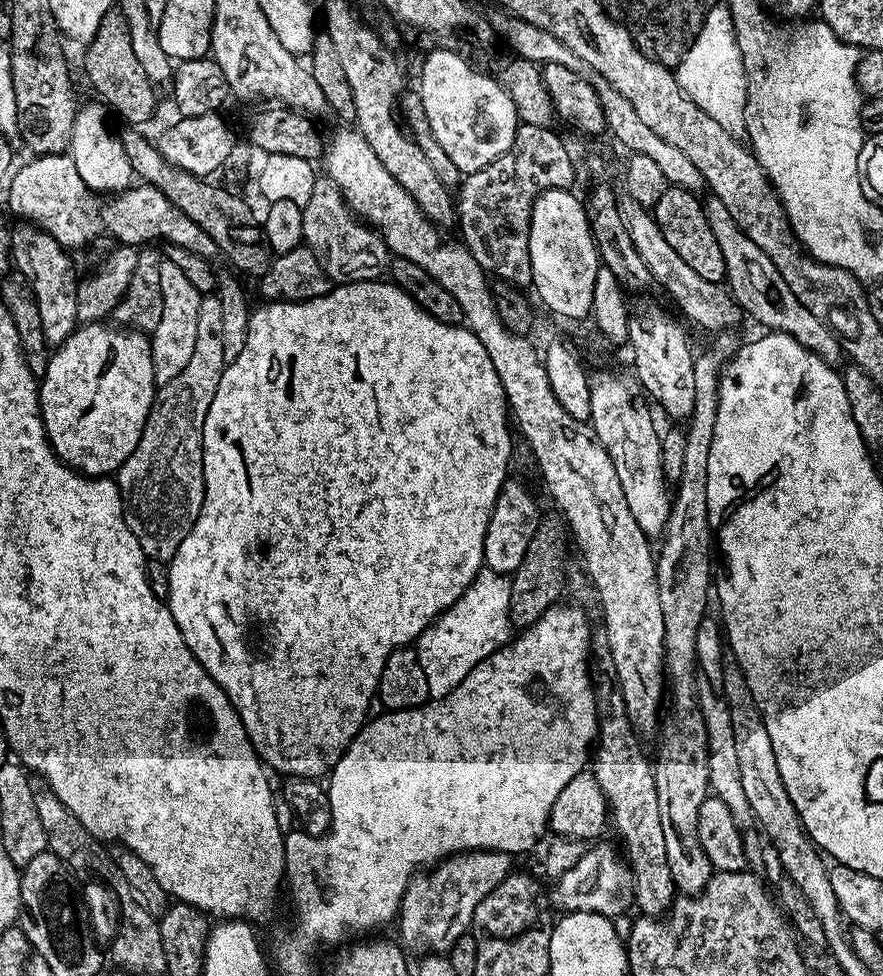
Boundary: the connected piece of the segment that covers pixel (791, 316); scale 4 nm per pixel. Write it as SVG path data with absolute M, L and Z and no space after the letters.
M709 195L707 199L706 213L710 230L714 232L718 250L722 250L725 262L726 288L732 300L738 305L739 311L749 312L764 327L761 329L784 332L797 340L806 350L820 356L825 363L839 365L840 356L842 360L842 349L835 334L825 324L818 322L818 318L814 318L814 314L810 314L810 310L806 310L806 306L802 306L802 302L798 302L794 294L790 294L790 286L782 282L778 266L774 266L774 262L770 262L770 258L766 258L766 254L762 254L762 250L758 250L758 246L754 246L754 242L750 242L750 238L742 234L742 230L738 230L726 206L722 206L722 202L718 202L716 196Z

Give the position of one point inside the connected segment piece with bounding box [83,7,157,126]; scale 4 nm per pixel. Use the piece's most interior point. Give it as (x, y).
(109, 62)

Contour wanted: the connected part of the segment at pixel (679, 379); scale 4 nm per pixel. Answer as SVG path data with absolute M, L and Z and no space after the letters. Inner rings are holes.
M640 304L633 307L629 315L629 336L627 347L632 347L634 375L640 381L641 389L649 392L660 403L660 408L676 422L689 419L694 410L694 351L688 345L688 336L684 328L668 312L663 312L656 304Z

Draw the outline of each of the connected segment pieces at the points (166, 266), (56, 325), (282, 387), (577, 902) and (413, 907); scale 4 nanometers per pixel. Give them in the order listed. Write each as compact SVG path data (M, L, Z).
M167 258L161 259L160 278L162 285L162 319L150 334L152 357L154 358L154 378L157 385L163 386L170 378L178 378L194 354L194 337L198 331L198 306L202 293L194 290L182 270Z
M20 222L10 232L12 238L12 263L15 271L28 279L38 306L40 332L49 345L59 346L76 331L78 306L76 286L78 276L72 273L72 260L69 253L48 232L33 223Z
M378 279L378 280L363 280L363 281L362 281L362 282L354 282L354 283L353 283L353 284L341 284L341 285L339 285L339 286L336 286L336 287L333 287L333 289L332 289L332 291L330 291L330 292L328 292L328 293L327 293L327 294L325 294L325 295L324 295L324 296L319 296L319 297L318 297L318 298L314 298L314 299L313 299L313 300L274 300L274 301L271 301L271 302L268 302L268 303L265 303L265 304L264 304L264 305L263 305L263 306L264 306L264 307L265 307L265 308L256 308L256 307L253 307L253 308L252 308L252 309L251 309L251 312L250 312L250 315L249 315L249 318L248 318L248 333L247 333L247 334L246 334L246 346L242 346L242 354L238 354L238 358L234 358L234 359L233 359L233 360L230 360L230 361L227 361L227 364L226 364L226 367L225 367L225 370L224 370L224 373L223 373L223 374L222 374L222 378L221 378L221 379L220 379L220 381L219 381L219 382L218 382L218 390L214 390L214 402L210 402L210 410L209 410L209 411L208 411L208 413L207 413L207 414L206 414L206 422L205 422L205 423L204 423L204 433L203 433L203 434L202 434L202 450L203 450L203 451L204 451L204 501L203 501L203 502L202 502L202 510L201 510L201 511L200 511L200 513L199 513L199 514L198 514L198 518L197 518L197 519L196 519L196 521L195 521L195 522L194 522L194 526L193 526L193 527L192 527L192 529L191 529L191 530L190 530L190 534L186 534L186 538L182 538L182 546L178 546L178 550L177 550L177 551L176 551L176 553L175 553L175 554L174 554L174 558L173 558L173 559L172 559L172 560L169 560L169 561L167 561L167 566L168 566L168 568L169 568L169 594L168 594L168 597L167 597L167 599L166 599L166 603L167 603L167 606L168 606L168 609L169 609L169 610L170 610L170 614L171 614L171 615L172 615L172 617L173 617L173 618L174 618L174 622L178 622L178 630L182 630L182 638L183 638L183 639L184 639L184 641L185 641L185 642L186 642L186 646L190 646L190 650L191 650L191 651L192 651L192 652L193 652L193 654L195 654L195 656L196 656L196 657L197 657L197 658L198 658L198 662L199 662L199 663L200 663L200 664L201 664L201 666L203 666L203 667L204 667L204 668L205 668L205 670L207 670L207 672L208 672L208 673L209 673L209 674L210 674L210 678L214 678L214 682L218 682L218 686L219 686L219 687L220 687L220 688L221 688L221 690L223 690L223 692L224 692L224 693L226 693L226 694L227 694L227 696L228 696L228 697L229 697L229 698L230 698L230 702L231 702L231 703L232 703L232 705L233 705L233 706L234 706L234 710L235 710L235 711L236 711L236 713L237 713L237 714L238 714L238 718L242 718L242 726L246 726L246 734L247 734L247 735L248 735L248 737L249 737L249 738L250 738L250 742L251 742L251 743L252 743L252 745L253 745L253 746L254 746L254 750L255 750L255 751L256 751L256 752L257 752L257 753L258 753L258 754L259 754L259 755L260 755L260 758L261 758L261 761L263 761L263 763L264 763L264 764L265 764L265 765L267 765L267 767L268 767L268 768L269 768L269 769L271 769L271 771L272 771L272 772L273 772L273 773L275 773L275 772L274 772L274 771L276 771L276 772L281 772L281 774L282 774L282 775L281 775L281 777L284 777L284 778L287 778L287 777L289 777L289 776L300 776L300 777L313 777L313 778L324 778L324 777L327 777L327 776L328 776L328 775L329 775L329 772L330 772L330 770L331 770L331 768L333 768L333 767L334 767L334 765L335 765L335 764L337 764L337 762L339 762L339 761L340 761L340 759L341 759L341 758L342 758L342 754L343 754L343 753L344 753L344 751L346 751L346 750L347 750L347 749L348 749L348 747L349 747L349 746L350 746L350 742L351 742L351 741L352 741L352 739L354 739L354 737L356 737L356 735L357 735L357 734L358 734L358 733L360 733L360 730L361 730L361 728L363 728L363 727L364 727L364 725L365 725L365 723L366 723L366 717L367 717L367 704L368 704L368 703L369 703L369 702L370 702L370 698L371 698L371 697L372 697L372 696L375 696L375 695L377 695L377 692L378 692L378 689L379 689L379 687L380 687L380 675L381 675L381 674L382 674L382 666L383 666L383 665L384 665L384 663L385 663L385 662L386 662L386 658L387 658L387 657L388 657L388 656L389 656L389 655L390 655L390 653L392 653L392 651L394 651L394 650L395 650L395 648L403 648L403 647L405 647L405 646L408 646L408 645L411 645L411 644L412 644L412 643L413 643L413 642L415 642L415 640L417 640L417 639L418 639L418 637L420 637L420 635L422 635L422 633L423 633L423 632L424 632L424 631L425 631L425 630L426 630L426 629L428 629L428 626L429 626L429 624L431 624L431 623L432 623L432 621L433 621L433 620L435 620L435 619L436 619L436 617L437 617L437 616L439 616L439 615L440 615L440 613L442 613L442 612L445 612L445 611L446 611L446 610L447 610L447 609L448 609L448 607L450 607L450 606L451 606L451 605L452 605L452 604L453 604L453 603L454 603L454 602L458 602L458 598L459 598L459 597L460 597L460 595L462 595L462 593L463 593L463 592L464 592L464 591L466 591L466 590L467 590L467 589L468 589L468 588L469 588L469 586L471 586L471 585L472 585L472 583L473 583L473 582L474 582L474 578L475 578L475 577L476 577L476 576L477 576L477 575L478 575L478 573L480 573L480 571L482 571L482 569L483 569L483 568L484 568L484 543L485 543L485 542L486 542L486 530L487 530L487 529L488 529L488 523L489 523L489 522L490 522L490 514L491 514L491 513L492 513L492 511L493 511L493 510L494 510L494 502L495 502L495 501L496 501L496 499L497 499L497 498L498 498L498 494L499 494L499 493L500 493L500 487L502 487L502 486L503 486L503 484L504 484L504 481L505 481L505 479L506 479L506 477L507 477L507 476L508 476L508 475L509 475L509 472L508 472L508 459L510 459L510 458L511 458L511 456L512 456L512 436L511 436L511 434L510 434L510 433L508 433L508 424L509 424L509 428L510 428L510 409L509 409L509 407L508 407L508 405L507 405L507 403L506 403L506 401L505 401L505 399L504 399L504 387L503 387L503 386L501 386L501 385L500 385L500 379L499 379L499 378L498 378L498 374L497 374L497 373L496 373L496 371L495 371L495 370L494 370L494 366L493 366L493 365L492 365L492 363L491 363L491 362L490 362L490 358L489 358L489 357L488 357L488 355L487 355L487 354L486 354L486 350L485 350L485 349L484 349L484 347L483 347L483 346L482 346L482 342L478 342L478 338L477 338L477 337L476 337L476 335L475 335L475 334L473 334L473 332L471 332L471 330L470 330L470 329L468 329L468 328L467 328L467 327L466 327L466 326L461 326L461 325L458 325L458 324L447 324L447 323L446 323L446 322L438 322L438 318L434 318L434 317L433 317L433 316L431 316L431 315L430 315L430 314L426 314L426 310L422 310L422 306L418 306L418 302L414 302L414 298L413 298L413 297L412 297L412 296L411 296L411 295L410 295L410 294L406 294L406 293L405 293L405 292L404 292L404 291L402 291L402 289L400 289L400 288L399 288L399 286L397 286L397 285L396 285L396 283L395 283L395 282L387 282L387 283L388 283L388 284L384 284L384 283L385 283L385 281L384 281L384 280L383 280L383 279Z
M596 842L591 845L574 866L554 880L556 889L552 892L552 900L558 907L569 912L593 912L609 918L617 918L634 904L632 895L632 870L625 857L616 852L608 844Z
M457 852L435 865L429 876L417 875L404 891L400 903L399 939L409 949L421 948L424 954L447 953L456 939L471 929L478 902L482 902L482 898L486 898L486 894L490 894L490 890L513 871L512 860L513 857L506 852Z

